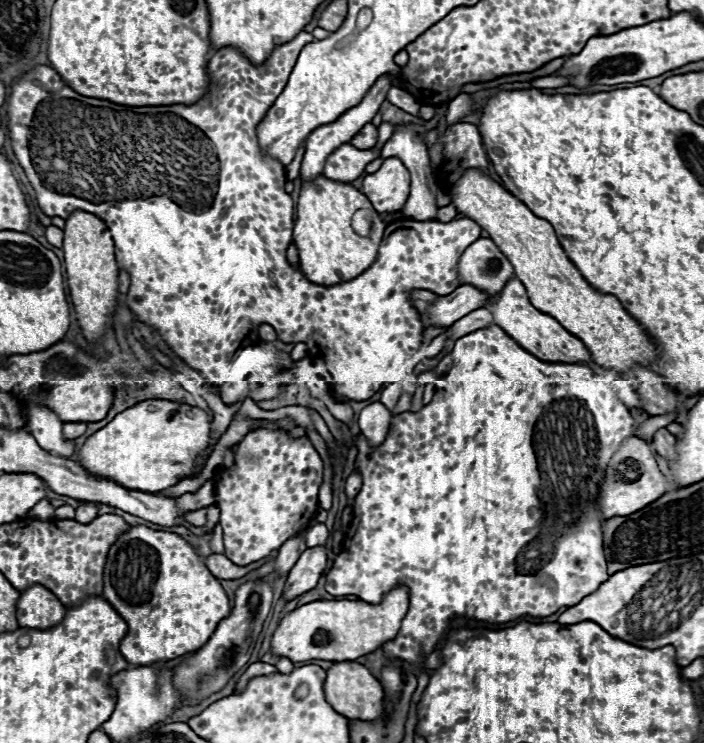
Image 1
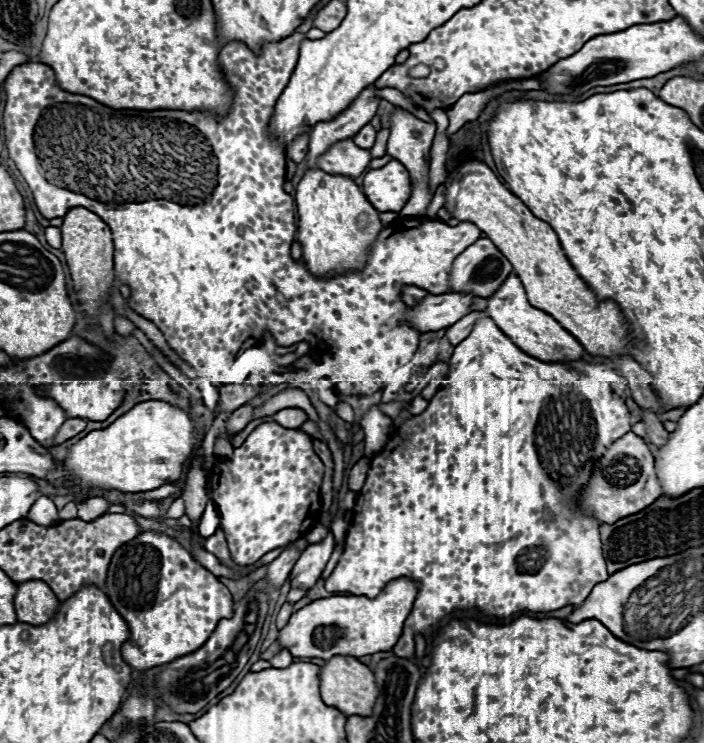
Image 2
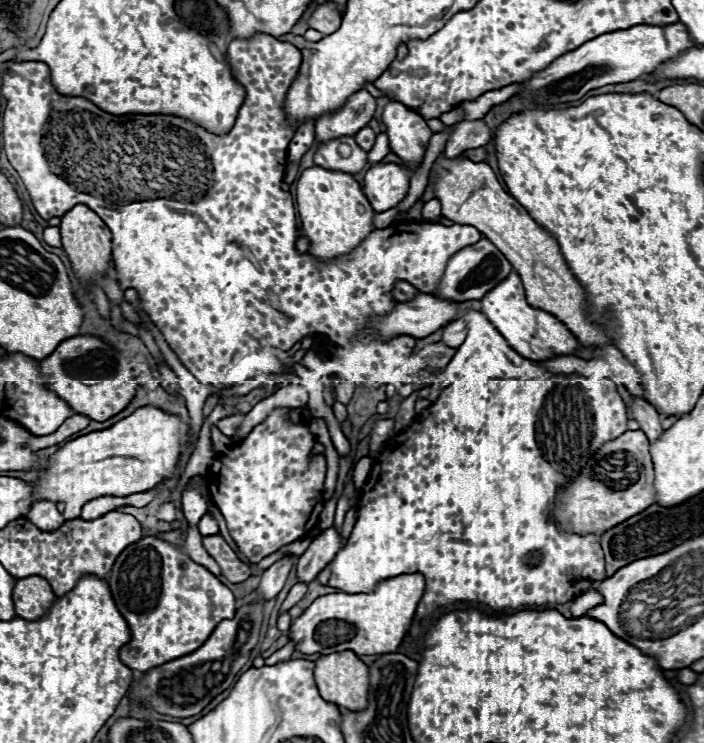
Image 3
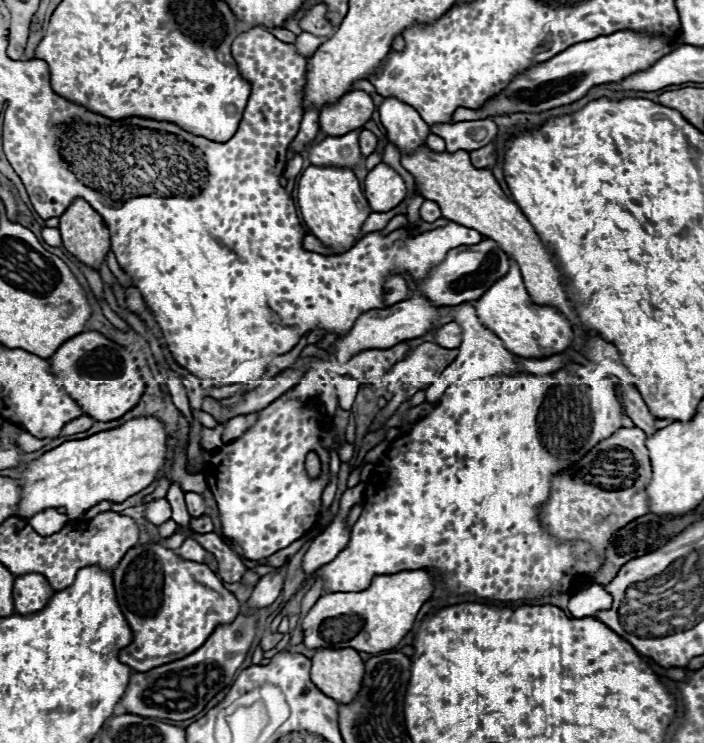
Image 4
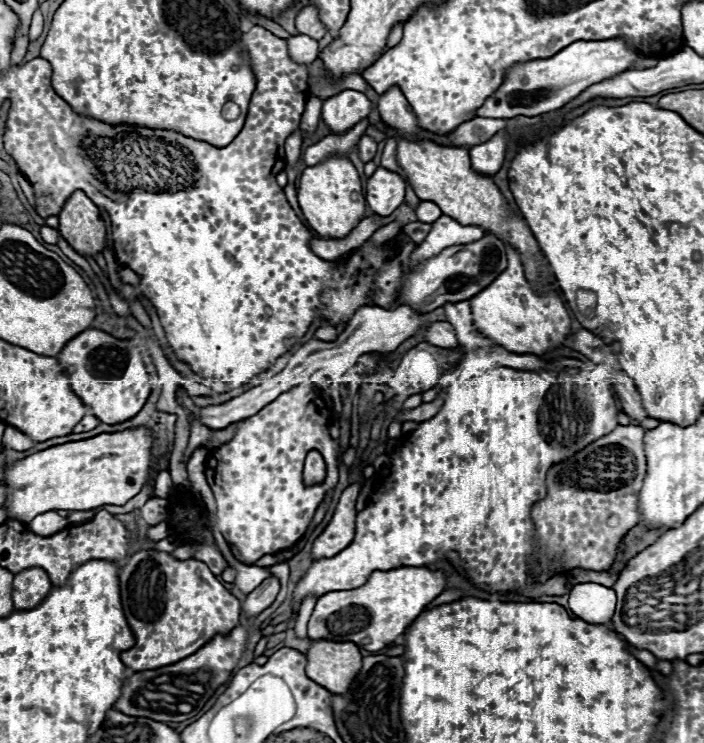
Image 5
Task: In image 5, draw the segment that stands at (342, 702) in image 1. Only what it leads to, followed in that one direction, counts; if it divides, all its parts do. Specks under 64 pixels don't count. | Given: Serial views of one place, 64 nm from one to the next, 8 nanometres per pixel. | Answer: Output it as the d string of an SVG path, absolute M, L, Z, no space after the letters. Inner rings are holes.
M310 640L306 658L306 674L332 694L348 692L352 680L362 668L360 648L348 642Z

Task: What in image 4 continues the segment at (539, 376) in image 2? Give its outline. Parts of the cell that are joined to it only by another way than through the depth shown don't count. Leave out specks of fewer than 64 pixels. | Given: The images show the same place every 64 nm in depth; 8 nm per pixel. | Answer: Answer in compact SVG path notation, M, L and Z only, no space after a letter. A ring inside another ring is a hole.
M464 302L460 306L452 306L450 308L450 314L452 314L452 320L456 324L460 324L462 328L462 344L460 344L460 354L456 356L456 360L432 382L426 386L426 402L438 402L440 396L444 394L444 390L454 384L466 370L474 370L476 374L482 374L482 376L496 376L496 374L522 374L524 370L516 364L516 356L512 352L508 352L502 344L502 340L498 336L494 336L488 328L484 328L474 312L474 306Z

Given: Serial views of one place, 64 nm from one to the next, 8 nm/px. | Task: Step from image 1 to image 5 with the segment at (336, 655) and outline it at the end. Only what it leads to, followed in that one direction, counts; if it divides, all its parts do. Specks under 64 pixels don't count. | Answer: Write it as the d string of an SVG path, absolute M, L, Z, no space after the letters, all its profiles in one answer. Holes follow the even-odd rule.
M394 568L392 572L372 572L368 582L354 590L336 590L318 598L308 622L310 640L354 642L370 652L392 644L412 620L446 588L446 572L432 568Z

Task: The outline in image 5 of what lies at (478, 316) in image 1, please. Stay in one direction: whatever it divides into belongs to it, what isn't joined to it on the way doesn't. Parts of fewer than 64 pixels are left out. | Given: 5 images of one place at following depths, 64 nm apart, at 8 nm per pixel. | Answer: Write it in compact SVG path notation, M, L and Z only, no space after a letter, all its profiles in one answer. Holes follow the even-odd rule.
M432 322L426 326L424 334L426 334L426 340L434 346L440 346L440 348L458 346L456 336L454 336L454 328L448 322Z

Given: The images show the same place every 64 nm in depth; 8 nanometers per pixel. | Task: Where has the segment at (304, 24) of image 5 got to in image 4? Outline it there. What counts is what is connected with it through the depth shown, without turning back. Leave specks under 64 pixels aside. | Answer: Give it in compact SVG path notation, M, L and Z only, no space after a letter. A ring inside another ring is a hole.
M318 4L310 8L300 20L300 28L314 36L328 36L332 32L332 24L326 20L326 6Z

